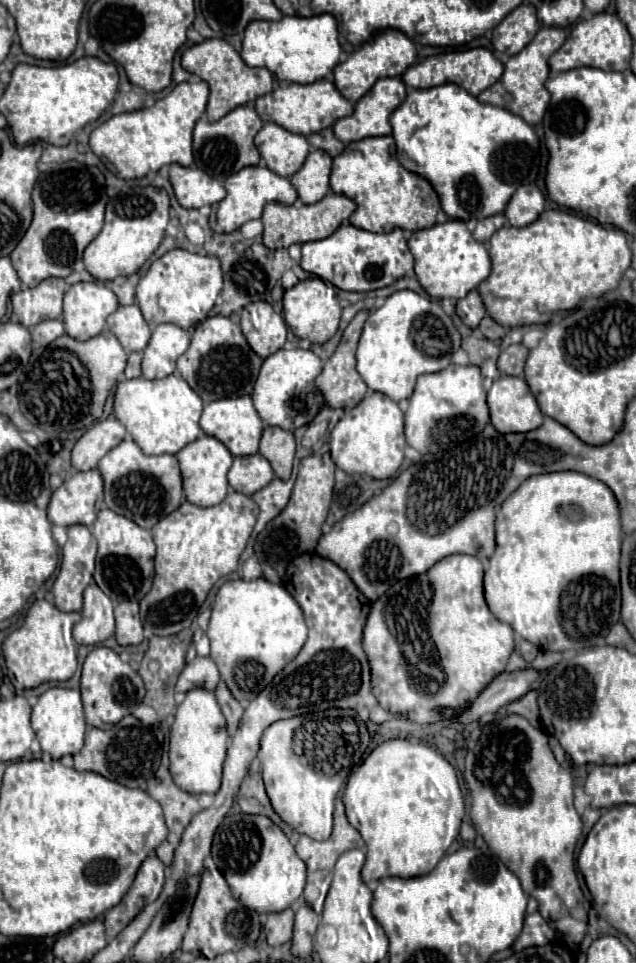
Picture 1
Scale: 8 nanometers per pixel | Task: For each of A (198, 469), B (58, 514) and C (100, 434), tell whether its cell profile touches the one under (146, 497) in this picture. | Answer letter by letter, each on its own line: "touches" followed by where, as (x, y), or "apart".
A: touches (180, 476)
B: touches (102, 488)
C: touches (110, 449)

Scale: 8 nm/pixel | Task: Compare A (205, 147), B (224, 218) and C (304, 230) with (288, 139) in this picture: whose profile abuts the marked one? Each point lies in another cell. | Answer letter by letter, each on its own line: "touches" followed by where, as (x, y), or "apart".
A: touches (255, 144)
B: touches (273, 171)
C: apart

